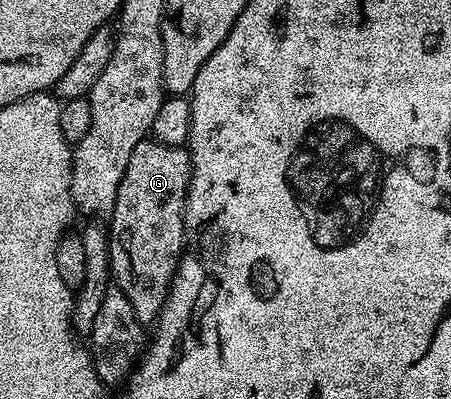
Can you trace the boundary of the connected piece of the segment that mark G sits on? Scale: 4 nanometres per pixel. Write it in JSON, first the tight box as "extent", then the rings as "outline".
{"extent":[107,137,189,325],"outline":[[[146,137],[131,149],[131,161],[123,173],[113,213],[107,223],[109,237],[109,270],[112,282],[131,301],[135,317],[143,325],[153,325],[163,309],[177,271],[177,260],[185,245],[185,196],[189,193],[189,153],[185,147],[163,145]]]}

